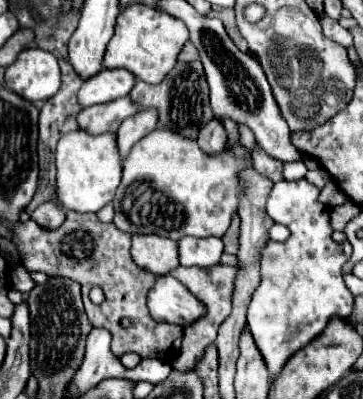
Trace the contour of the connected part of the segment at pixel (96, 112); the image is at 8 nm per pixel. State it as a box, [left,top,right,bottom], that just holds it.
[76,98,138,134]

